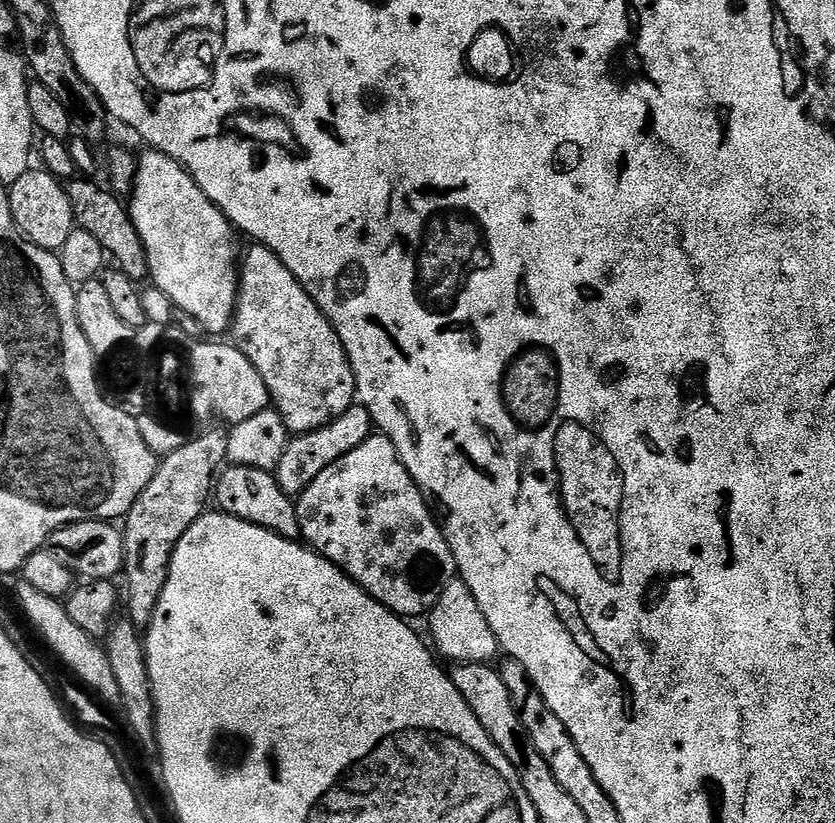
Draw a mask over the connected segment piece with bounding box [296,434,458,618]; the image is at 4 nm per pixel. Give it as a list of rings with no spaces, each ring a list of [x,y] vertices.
[[[383,434],[369,436],[366,442],[362,442],[362,446],[350,450],[350,454],[346,454],[342,458],[338,458],[338,462],[326,466],[326,470],[322,470],[322,474],[318,474],[318,478],[314,478],[314,482],[310,482],[310,486],[306,486],[306,490],[300,493],[296,500],[296,509],[298,510],[300,534],[306,541],[307,547],[311,548],[313,552],[319,552],[320,555],[325,556],[330,563],[337,564],[355,584],[362,586],[362,590],[366,590],[366,594],[370,594],[382,606],[395,612],[397,616],[413,618],[412,616],[422,615],[421,617],[423,617],[425,614],[431,613],[438,598],[442,598],[442,590],[446,590],[446,586],[451,580],[457,579],[456,559],[450,550],[448,540],[444,537],[443,527],[438,523],[437,517],[436,520],[432,517],[433,509],[430,507],[429,501],[414,482],[414,478],[410,478],[406,466],[400,460],[394,442],[390,442]]]

